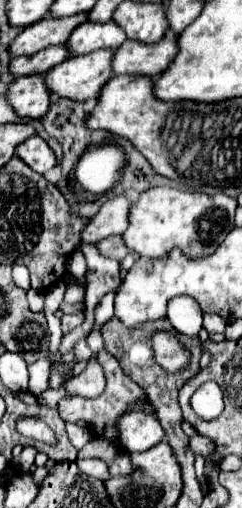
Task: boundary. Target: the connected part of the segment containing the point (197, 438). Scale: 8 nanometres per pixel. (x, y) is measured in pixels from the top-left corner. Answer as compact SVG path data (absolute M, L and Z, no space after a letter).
M194 435L190 439L190 447L196 455L202 455L202 457L210 457L216 451L216 443L204 435Z

